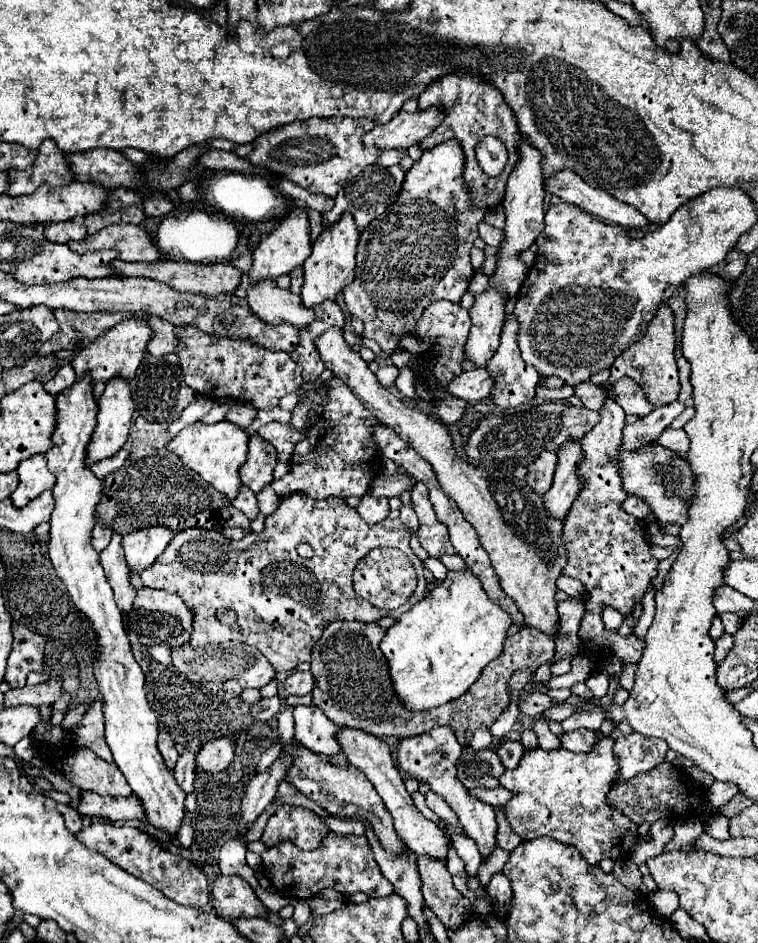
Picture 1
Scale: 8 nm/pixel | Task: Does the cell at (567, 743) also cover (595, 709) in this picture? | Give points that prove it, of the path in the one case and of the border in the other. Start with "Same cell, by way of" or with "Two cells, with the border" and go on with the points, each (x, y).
Two cells, with the border (565, 731), (570, 732), (581, 728), (596, 731)

